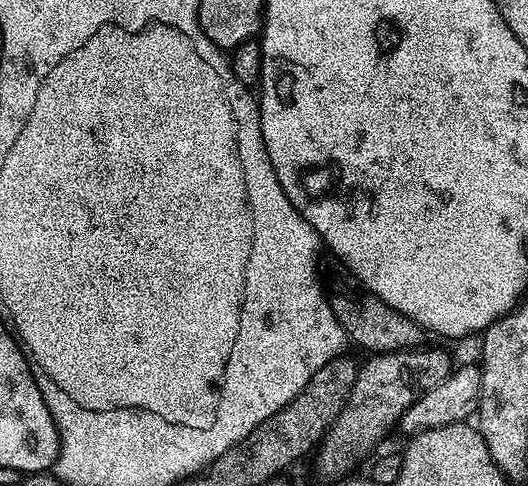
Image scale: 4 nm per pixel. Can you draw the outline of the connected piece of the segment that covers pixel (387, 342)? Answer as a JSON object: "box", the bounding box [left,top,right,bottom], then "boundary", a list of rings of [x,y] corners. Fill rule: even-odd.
{"box":[328,277,424,355],"boundary":[[[345,277],[334,278],[328,282],[328,297],[340,328],[344,328],[347,339],[353,345],[355,342],[360,349],[370,350],[366,352],[371,355],[388,354],[395,350],[409,350],[423,345],[424,331],[421,326],[408,320],[408,316],[396,312],[396,308],[388,308],[388,304],[384,304],[384,300],[363,290],[357,278]]]}

